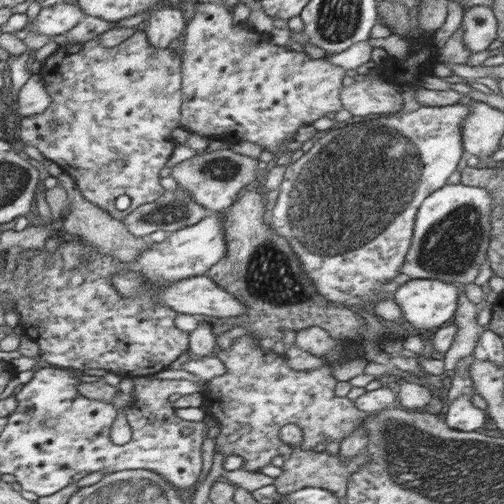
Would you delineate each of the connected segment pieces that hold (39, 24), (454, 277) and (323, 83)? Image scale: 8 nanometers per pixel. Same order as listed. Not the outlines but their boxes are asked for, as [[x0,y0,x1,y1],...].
[[27,2,86,40],[399,184,492,285],[181,2,344,155]]

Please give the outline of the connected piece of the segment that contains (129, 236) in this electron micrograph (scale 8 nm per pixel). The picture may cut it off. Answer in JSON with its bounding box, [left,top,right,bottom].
[57,172,151,262]

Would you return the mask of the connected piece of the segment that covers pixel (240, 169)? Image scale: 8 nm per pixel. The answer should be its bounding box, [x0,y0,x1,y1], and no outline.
[170,148,261,210]

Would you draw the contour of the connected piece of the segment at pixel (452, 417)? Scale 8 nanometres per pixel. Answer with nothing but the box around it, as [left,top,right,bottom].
[445,394,486,431]

